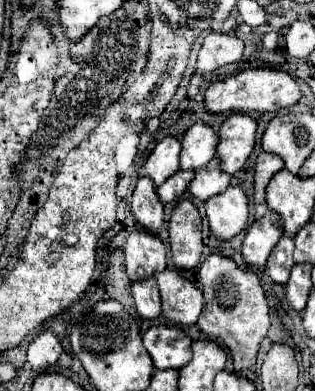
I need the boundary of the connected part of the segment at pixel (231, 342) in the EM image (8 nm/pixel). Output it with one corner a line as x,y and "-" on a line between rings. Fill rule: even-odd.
211,254
199,266
199,280
203,284
205,308
197,320
197,328
211,340
217,340
229,348
237,372
253,368
259,342
269,330
269,306
257,274
251,270
241,270
231,258

